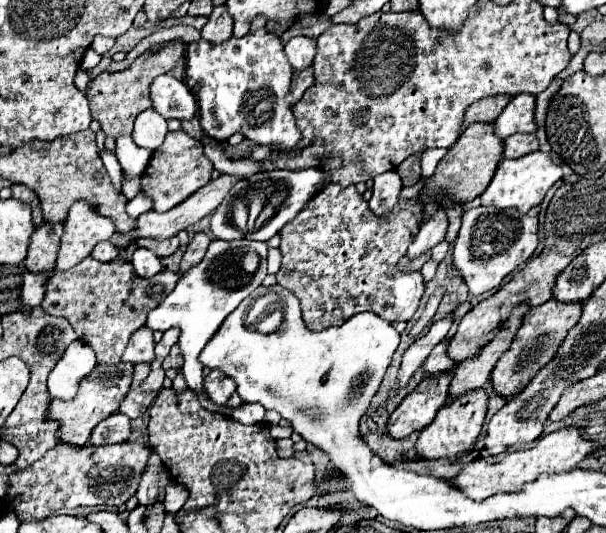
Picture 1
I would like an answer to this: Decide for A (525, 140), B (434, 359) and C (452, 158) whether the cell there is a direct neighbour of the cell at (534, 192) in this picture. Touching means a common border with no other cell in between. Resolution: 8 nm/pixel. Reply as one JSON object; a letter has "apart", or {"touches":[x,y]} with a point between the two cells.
{"A":{"touches":[520,156]},"B":"apart","C":{"touches":[491,179]}}

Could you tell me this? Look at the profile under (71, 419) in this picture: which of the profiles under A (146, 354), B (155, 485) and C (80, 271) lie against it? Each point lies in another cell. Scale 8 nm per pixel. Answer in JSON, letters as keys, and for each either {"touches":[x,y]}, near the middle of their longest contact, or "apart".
{"A":{"touches":[128,361]},"B":"apart","C":{"touches":[109,364]}}

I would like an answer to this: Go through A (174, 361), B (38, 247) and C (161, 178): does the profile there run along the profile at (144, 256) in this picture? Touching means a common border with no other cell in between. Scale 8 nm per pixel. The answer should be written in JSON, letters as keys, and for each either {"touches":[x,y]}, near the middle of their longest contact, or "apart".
{"A":"apart","B":"apart","C":"apart"}

